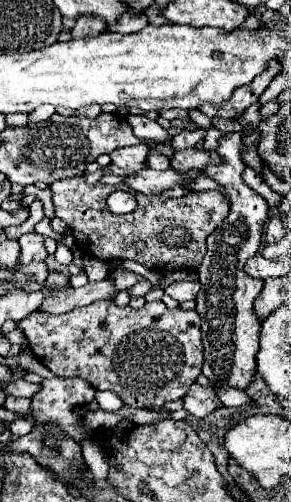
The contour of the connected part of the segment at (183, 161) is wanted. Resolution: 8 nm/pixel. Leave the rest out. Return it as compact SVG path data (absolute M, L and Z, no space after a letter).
M191 147L183 151L173 151L173 159L169 159L171 167L187 171L187 169L203 169L207 163L219 163L219 155L215 151L207 151L203 147Z

